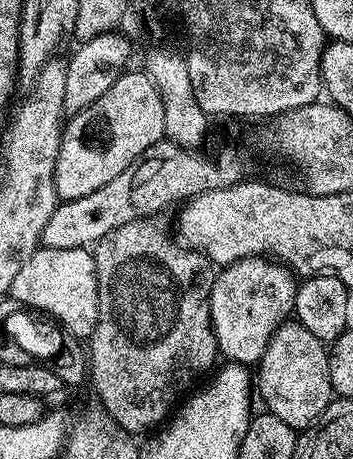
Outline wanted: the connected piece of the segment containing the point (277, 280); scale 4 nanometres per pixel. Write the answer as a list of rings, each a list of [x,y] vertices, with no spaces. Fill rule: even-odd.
[[[270,257],[241,259],[225,264],[219,271],[210,290],[210,316],[218,354],[231,363],[257,364],[278,326],[294,314],[299,280],[289,267]]]

